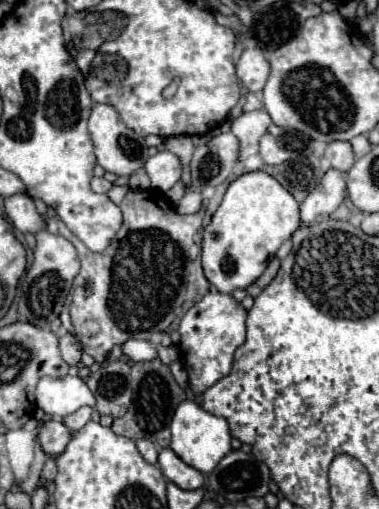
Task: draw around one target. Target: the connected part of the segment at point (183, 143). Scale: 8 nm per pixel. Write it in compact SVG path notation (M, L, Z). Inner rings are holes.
M188 136L166 138L166 140L164 140L164 146L166 146L170 152L174 152L174 154L184 156L184 160L188 160L188 158L192 156L192 150L194 150L194 146L192 146L192 142L190 142ZM186 152L190 152L190 154L186 154Z

